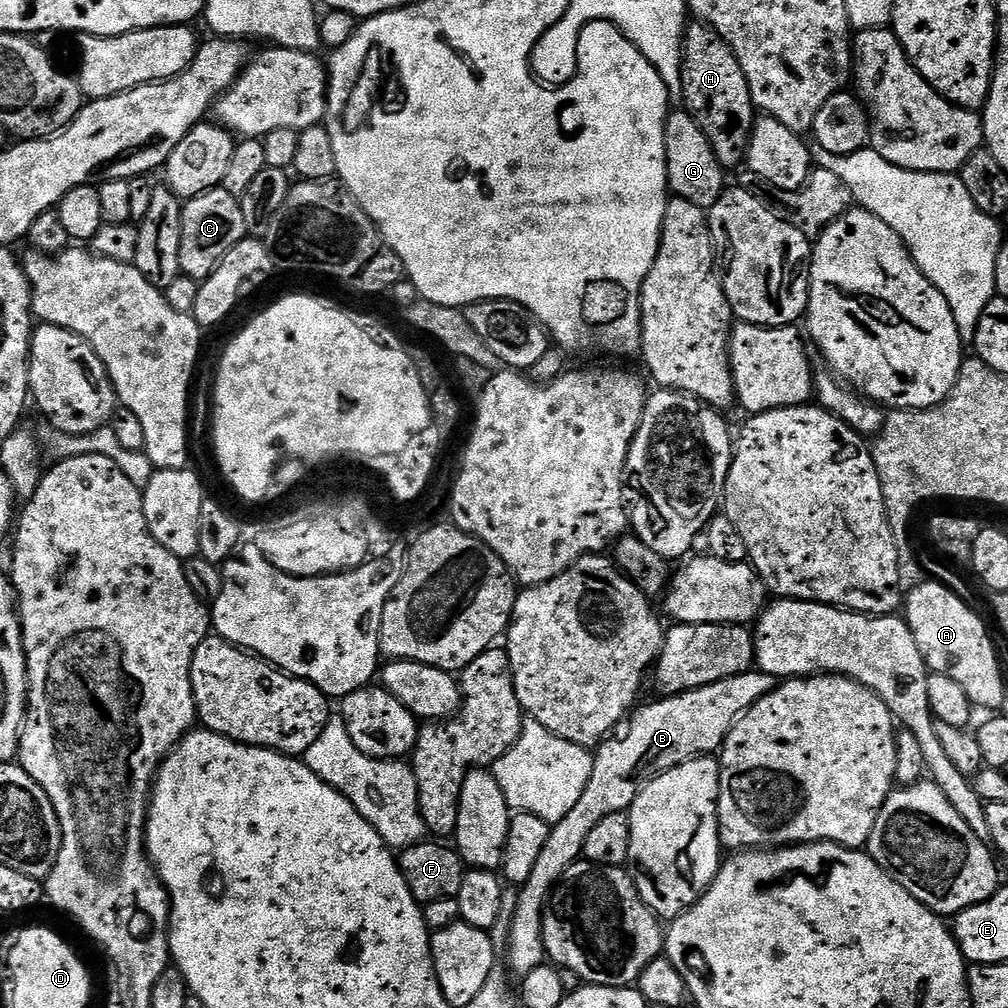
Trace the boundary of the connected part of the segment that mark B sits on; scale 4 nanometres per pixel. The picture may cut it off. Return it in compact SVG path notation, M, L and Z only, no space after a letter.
M749 670L701 688L691 688L689 692L668 694L660 698L664 700L656 700L653 704L641 703L631 715L621 720L612 729L607 738L600 741L594 752L590 782L586 782L586 790L582 790L582 798L578 798L574 810L570 810L566 818L551 825L550 838L546 838L546 847L542 850L542 855L538 857L538 863L535 864L530 878L526 878L526 882L519 885L515 893L516 905L512 911L512 921L508 927L506 941L508 964L512 967L513 977L516 975L516 978L522 978L530 974L530 970L545 963L544 908L548 904L548 895L562 878L562 874L566 874L566 870L570 870L570 866L583 857L586 838L590 835L590 830L594 830L594 826L598 826L598 822L602 822L602 818L607 818L609 814L627 812L645 786L662 773L669 772L674 766L685 764L688 760L694 760L697 756L719 753L724 747L724 739L728 737L736 721L747 712L750 706L754 706L754 702L758 702L763 696L775 690L777 683L777 677L759 670Z

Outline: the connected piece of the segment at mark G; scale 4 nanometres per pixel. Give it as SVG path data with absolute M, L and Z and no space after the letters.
M669 111L664 127L664 141L671 195L686 198L686 202L694 202L694 206L705 210L712 208L714 202L718 202L718 198L724 193L726 170L718 162L706 134L702 134L702 126L698 126L698 122L694 122L692 115L686 111Z

